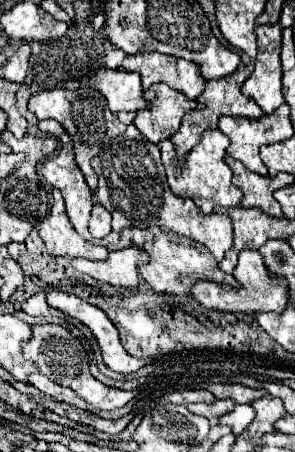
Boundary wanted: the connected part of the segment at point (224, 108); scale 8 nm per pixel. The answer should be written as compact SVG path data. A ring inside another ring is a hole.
M250 61L248 65L240 65L232 75L226 75L226 79L212 79L212 81L206 81L206 89L204 93L196 99L202 109L192 109L188 111L184 117L182 117L182 125L178 129L178 133L172 137L174 145L176 145L176 151L180 157L184 157L198 141L200 141L200 135L206 131L206 129L216 129L218 127L218 119L222 115L232 115L232 117L248 117L248 119L258 119L264 111L260 111L260 105L256 101L252 101L250 97L242 95L240 87L242 83L248 79L248 75L252 73L254 69L254 63Z

